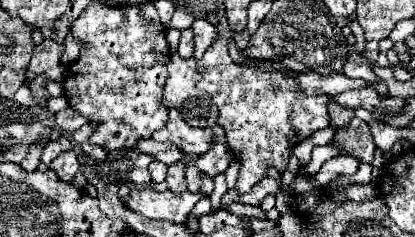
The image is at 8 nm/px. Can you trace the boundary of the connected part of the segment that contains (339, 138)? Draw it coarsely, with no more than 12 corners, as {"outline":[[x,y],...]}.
{"outline":[[354,117],[335,139],[345,155],[371,163],[369,125]]}

